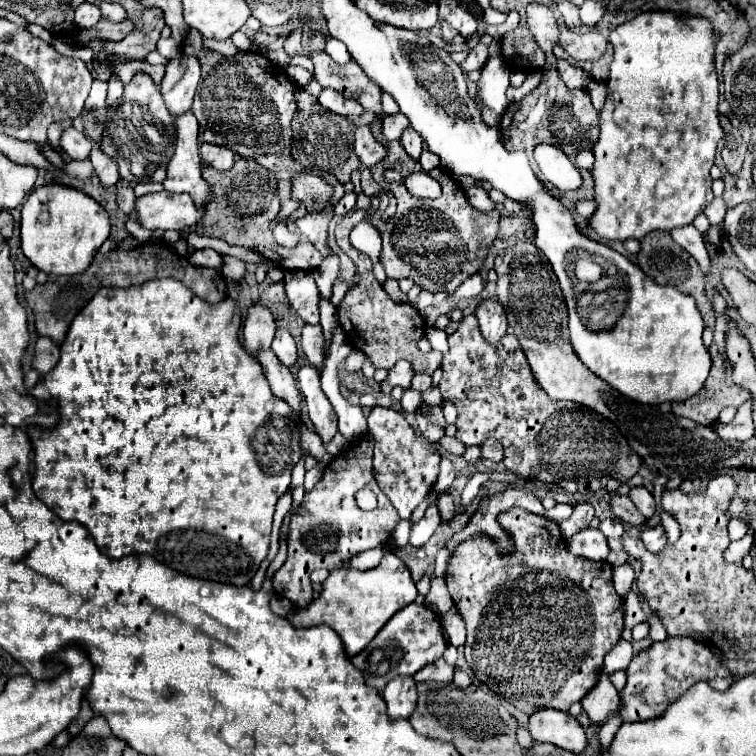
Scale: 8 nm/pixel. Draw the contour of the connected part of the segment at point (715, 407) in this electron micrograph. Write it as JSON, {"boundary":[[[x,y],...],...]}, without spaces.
{"boundary":[[[722,315],[716,317],[716,327],[714,327],[714,341],[712,341],[712,347],[710,347],[710,355],[712,355],[712,375],[708,377],[706,385],[696,393],[696,397],[690,397],[686,401],[674,401],[672,403],[672,413],[678,415],[678,417],[688,417],[700,425],[712,425],[714,421],[718,421],[718,413],[728,407],[728,405],[734,405],[734,407],[740,407],[742,403],[746,403],[752,395],[734,385],[732,383],[732,367],[726,359],[726,351],[724,351],[724,335],[726,335],[726,319]]]}

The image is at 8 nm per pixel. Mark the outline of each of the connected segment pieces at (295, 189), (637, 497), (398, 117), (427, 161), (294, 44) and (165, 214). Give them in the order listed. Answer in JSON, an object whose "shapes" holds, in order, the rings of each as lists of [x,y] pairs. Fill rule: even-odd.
{"shapes":[[[[296,173],[292,177],[292,195],[302,201],[310,201],[312,195],[324,199],[324,203],[330,203],[332,199],[332,185],[326,183],[320,175],[316,173]]],[[[632,487],[628,497],[632,499],[632,503],[636,505],[636,509],[646,517],[650,519],[654,513],[656,513],[656,501],[652,497],[652,493],[646,489],[646,487]]],[[[398,112],[383,119],[380,135],[384,141],[398,140],[404,129],[410,125],[406,116]]],[[[423,150],[419,162],[424,171],[431,171],[440,166],[440,158],[429,150]]],[[[294,27],[290,31],[290,35],[286,37],[286,43],[284,43],[284,51],[288,55],[304,55],[304,47],[302,47],[302,29],[300,27]]],[[[160,191],[136,199],[136,213],[140,225],[146,229],[182,231],[196,227],[204,219],[206,205],[198,207],[188,193]]]]}

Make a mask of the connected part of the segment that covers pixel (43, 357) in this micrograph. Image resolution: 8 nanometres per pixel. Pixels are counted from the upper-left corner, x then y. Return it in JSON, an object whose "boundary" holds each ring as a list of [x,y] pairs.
{"boundary":[[[38,337],[32,367],[40,373],[48,373],[60,361],[60,345],[54,343],[50,337]]]}

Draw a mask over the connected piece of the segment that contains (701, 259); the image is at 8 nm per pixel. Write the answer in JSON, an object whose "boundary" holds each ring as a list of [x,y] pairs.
{"boundary":[[[688,225],[688,227],[674,229],[670,235],[672,235],[672,239],[676,243],[680,243],[698,261],[702,273],[704,275],[710,275],[712,263],[710,263],[710,255],[708,255],[708,249],[706,249],[706,243],[704,243],[702,233],[698,233],[698,229],[694,225]]]}

